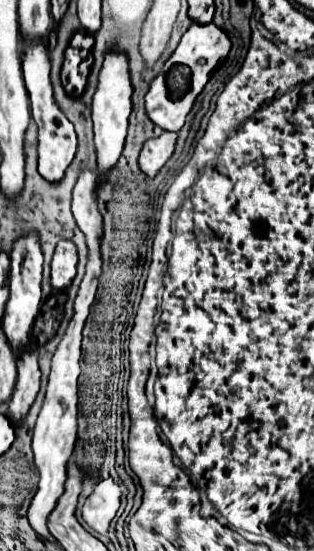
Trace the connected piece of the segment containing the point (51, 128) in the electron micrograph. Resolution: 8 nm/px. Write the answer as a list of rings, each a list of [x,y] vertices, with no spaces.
[[[45,40],[33,42],[27,48],[23,48],[23,76],[25,76],[25,86],[29,92],[31,100],[31,116],[39,126],[39,174],[51,182],[57,184],[65,178],[65,170],[75,158],[77,150],[77,134],[73,130],[73,124],[65,118],[65,114],[59,110],[55,98],[53,98],[53,88],[49,82],[49,50]]]

